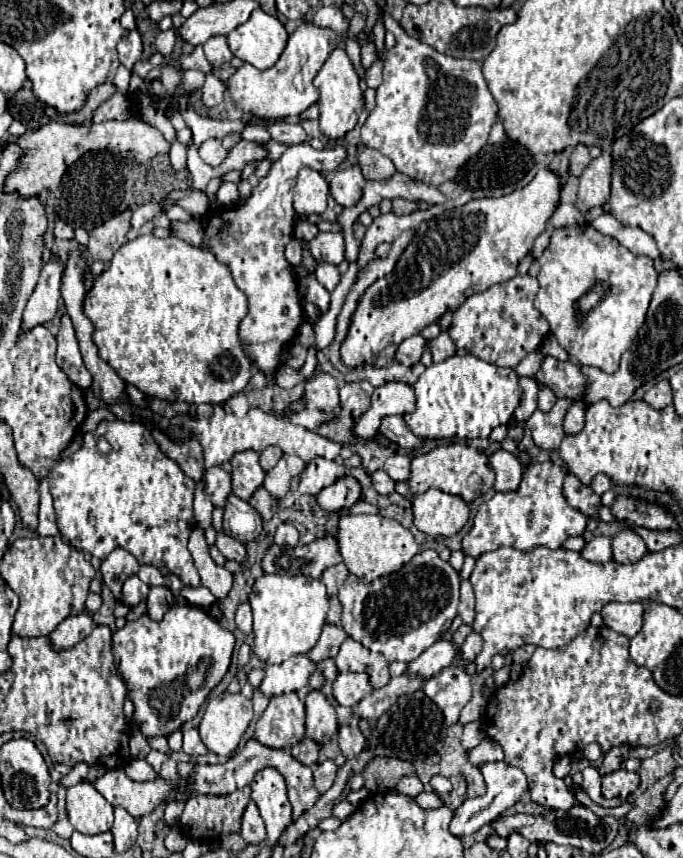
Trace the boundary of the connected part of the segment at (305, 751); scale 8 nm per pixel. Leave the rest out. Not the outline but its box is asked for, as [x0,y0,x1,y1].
[290,737,320,767]

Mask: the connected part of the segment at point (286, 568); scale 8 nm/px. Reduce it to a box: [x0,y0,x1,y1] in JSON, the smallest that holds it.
[262,537,340,577]

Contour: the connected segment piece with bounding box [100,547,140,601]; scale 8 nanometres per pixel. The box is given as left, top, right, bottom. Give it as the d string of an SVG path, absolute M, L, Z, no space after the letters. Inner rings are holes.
M118 547L114 549L104 561L102 561L102 567L100 567L100 573L102 573L102 579L104 579L104 585L108 585L116 597L116 601L120 601L122 597L122 585L124 581L130 577L130 575L136 575L140 569L136 557L132 553L128 553L126 549Z

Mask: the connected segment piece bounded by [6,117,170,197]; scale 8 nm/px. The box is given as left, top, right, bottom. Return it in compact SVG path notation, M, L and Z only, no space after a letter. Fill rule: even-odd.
M130 117L126 121L104 121L98 125L92 123L90 127L52 121L40 127L38 131L18 137L16 143L26 151L26 155L22 157L22 165L18 167L18 171L14 171L8 177L6 189L8 191L18 189L24 197L38 195L44 189L56 189L64 175L64 165L70 167L86 151L110 151L110 153L134 159L136 163L144 163L156 157L158 153L170 151L170 143L164 139L164 135L140 117Z

